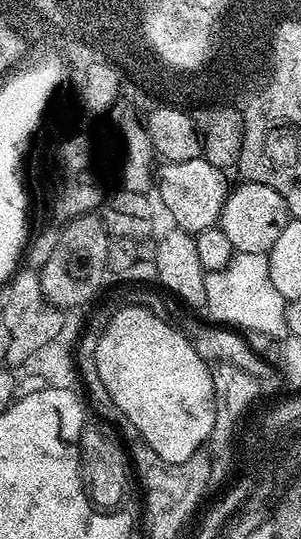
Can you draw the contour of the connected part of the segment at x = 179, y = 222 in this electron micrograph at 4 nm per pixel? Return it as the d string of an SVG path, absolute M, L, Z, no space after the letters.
M194 158L185 163L165 162L163 166L158 171L158 191L160 187L160 199L169 217L176 222L173 224L181 231L193 233L217 226L224 203L228 200L229 176L203 158Z

